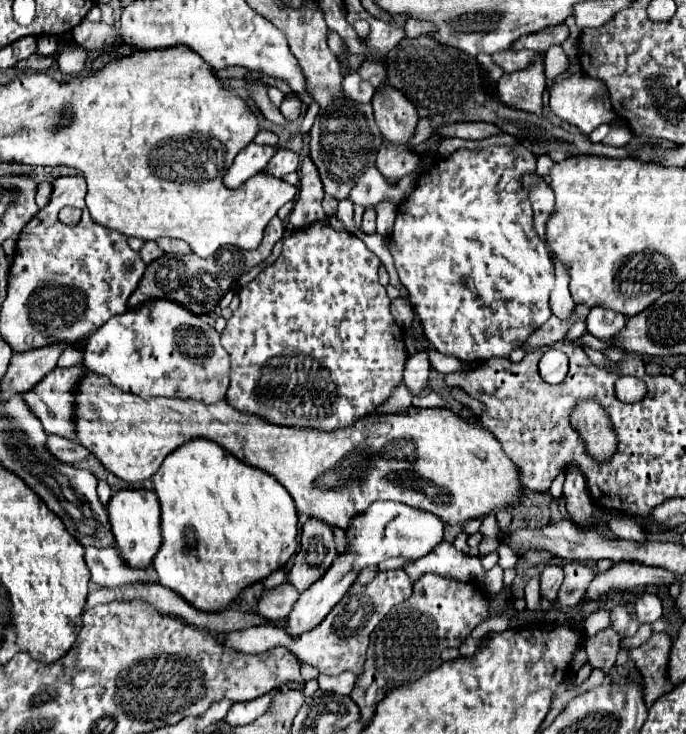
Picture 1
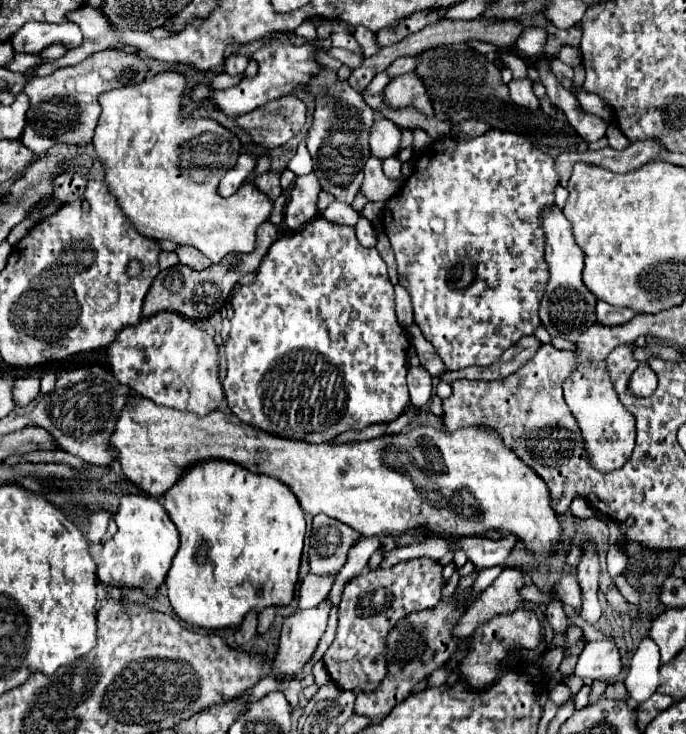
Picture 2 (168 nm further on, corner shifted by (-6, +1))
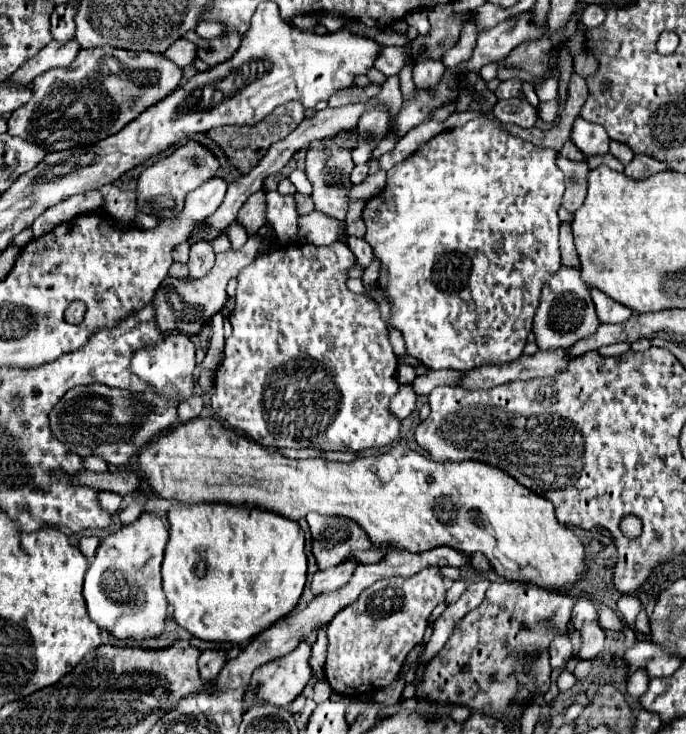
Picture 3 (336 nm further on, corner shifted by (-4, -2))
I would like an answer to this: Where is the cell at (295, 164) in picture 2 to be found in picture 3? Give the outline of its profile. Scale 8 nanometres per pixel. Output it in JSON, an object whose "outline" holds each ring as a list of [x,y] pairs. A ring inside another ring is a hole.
{"outline":[[[296,169],[296,171],[290,175],[290,181],[294,183],[294,187],[296,187],[298,193],[302,193],[302,195],[310,195],[310,193],[312,193],[312,185],[310,185],[310,181],[308,181],[308,177],[306,177],[304,171],[298,171],[298,169]]]}

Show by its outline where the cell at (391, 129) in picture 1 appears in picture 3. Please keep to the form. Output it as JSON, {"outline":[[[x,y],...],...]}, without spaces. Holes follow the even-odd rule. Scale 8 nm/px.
{"outline":[[[422,59],[416,61],[412,67],[412,75],[414,75],[414,85],[420,89],[432,89],[438,79],[444,73],[444,63],[442,61],[434,61],[434,59]]]}

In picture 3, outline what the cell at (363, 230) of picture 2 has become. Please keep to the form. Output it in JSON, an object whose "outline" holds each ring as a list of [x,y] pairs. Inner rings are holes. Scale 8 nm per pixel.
{"outline":[[[348,237],[348,247],[350,247],[350,251],[354,251],[354,259],[356,259],[358,267],[366,269],[372,263],[372,259],[374,259],[372,247],[366,241],[362,241],[358,237]]]}

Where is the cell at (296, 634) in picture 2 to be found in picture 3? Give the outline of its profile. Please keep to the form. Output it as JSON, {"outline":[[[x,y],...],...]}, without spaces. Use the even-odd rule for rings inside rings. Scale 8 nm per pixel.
{"outline":[[[300,643],[292,653],[262,665],[258,671],[254,671],[250,683],[246,685],[246,699],[244,699],[244,711],[250,707],[256,707],[258,703],[270,703],[270,705],[278,705],[278,707],[286,707],[288,703],[292,703],[306,687],[306,683],[310,681],[310,645],[308,643]]]}

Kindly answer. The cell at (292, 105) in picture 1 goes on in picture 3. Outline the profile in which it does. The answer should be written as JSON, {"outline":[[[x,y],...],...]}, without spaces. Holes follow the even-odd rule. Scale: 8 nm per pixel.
{"outline":[[[290,101],[290,103],[284,103],[284,105],[276,107],[262,123],[258,123],[254,127],[218,127],[218,129],[210,129],[208,137],[224,151],[226,159],[242,175],[246,175],[246,173],[250,173],[258,165],[258,161],[266,155],[266,151],[270,149],[270,145],[276,143],[276,141],[280,141],[280,139],[284,139],[288,133],[292,133],[300,125],[302,119],[304,119],[304,107],[302,107],[302,103]]]}

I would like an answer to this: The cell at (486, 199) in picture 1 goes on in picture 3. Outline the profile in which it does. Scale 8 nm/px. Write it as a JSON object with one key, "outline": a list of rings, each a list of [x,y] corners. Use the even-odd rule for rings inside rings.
{"outline":[[[480,117],[476,121],[468,121],[462,127],[446,129],[430,141],[418,145],[414,153],[410,153],[404,161],[386,171],[386,187],[374,195],[362,211],[362,219],[366,225],[364,241],[372,247],[376,259],[380,261],[380,273],[376,283],[384,289],[386,299],[392,305],[390,325],[396,327],[406,343],[406,353],[428,369],[456,369],[470,371],[480,365],[502,365],[518,359],[526,345],[526,337],[532,331],[532,317],[540,303],[540,291],[546,285],[546,279],[554,275],[560,267],[560,251],[558,251],[558,209],[564,193],[564,173],[556,167],[556,153],[546,147],[536,147],[512,133],[504,127],[496,125],[490,117]]]}

